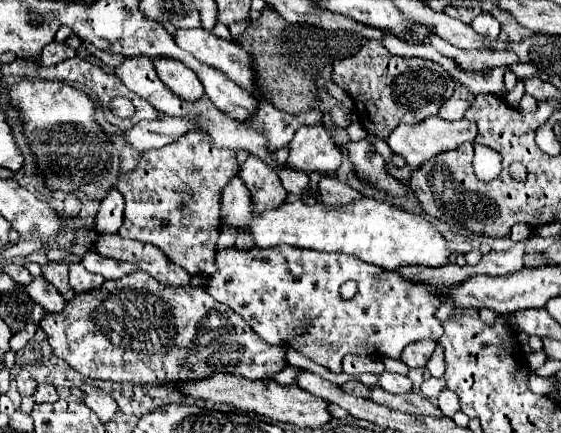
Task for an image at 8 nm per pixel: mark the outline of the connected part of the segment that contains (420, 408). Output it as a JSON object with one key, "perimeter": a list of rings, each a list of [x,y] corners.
{"perimeter":[[[379,386],[371,388],[371,396],[373,402],[387,406],[391,410],[401,410],[407,414],[423,414],[423,416],[443,416],[441,410],[423,394],[419,392],[409,392],[409,394],[389,394]]]}

